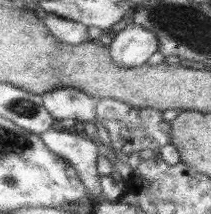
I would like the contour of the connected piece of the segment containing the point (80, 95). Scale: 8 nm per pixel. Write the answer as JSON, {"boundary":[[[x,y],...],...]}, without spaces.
{"boundary":[[[64,86],[64,88],[54,88],[54,90],[50,90],[48,92],[44,92],[42,94],[44,97],[44,106],[50,111],[50,114],[55,118],[61,120],[62,118],[74,118],[78,122],[82,122],[80,127],[84,124],[84,122],[97,122],[96,121],[96,99],[84,90],[80,90],[80,88],[74,88],[74,86]]]}

